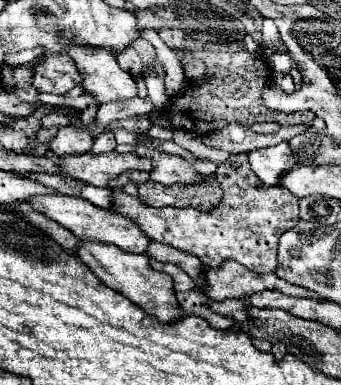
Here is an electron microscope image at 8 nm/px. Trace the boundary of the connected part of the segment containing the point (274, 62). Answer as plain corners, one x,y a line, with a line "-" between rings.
275,53
275,55
271,55
267,63
273,73
289,75
289,71
291,71
291,57
285,55
285,53

